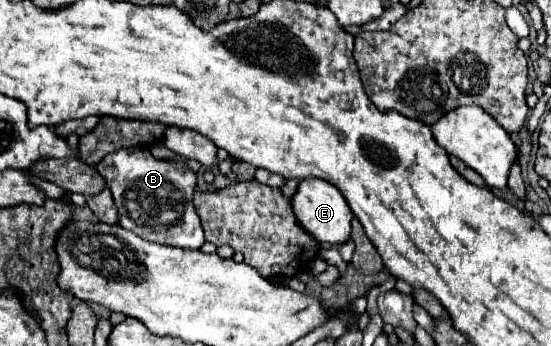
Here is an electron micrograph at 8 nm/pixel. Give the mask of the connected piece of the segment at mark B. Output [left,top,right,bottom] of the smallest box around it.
[96,147,206,249]

